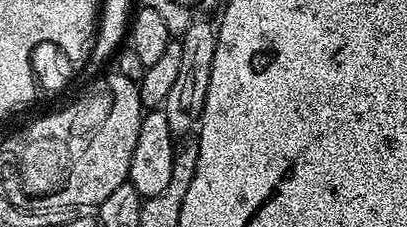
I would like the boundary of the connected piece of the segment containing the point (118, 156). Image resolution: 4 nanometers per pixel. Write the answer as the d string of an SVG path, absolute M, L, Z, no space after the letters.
M116 71L111 72L109 82L114 88L113 112L110 113L109 120L106 120L105 128L95 137L94 144L86 151L84 161L78 163L67 191L54 198L55 206L63 211L69 211L73 205L102 205L104 199L108 199L108 195L112 195L112 191L116 191L116 187L120 187L130 176L132 151L136 151L136 135L140 135L140 123L144 116L142 100L137 84L124 79L124 75Z

